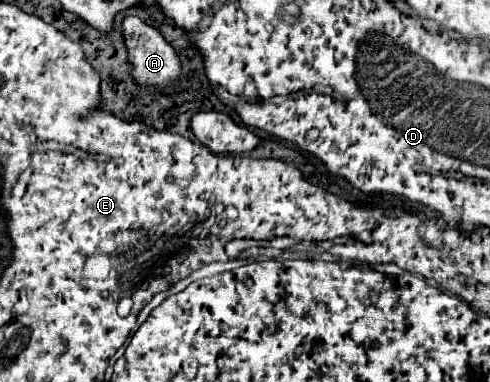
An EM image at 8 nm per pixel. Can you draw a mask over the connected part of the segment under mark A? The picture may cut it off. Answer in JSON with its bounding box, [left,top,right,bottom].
[122,17,180,87]

